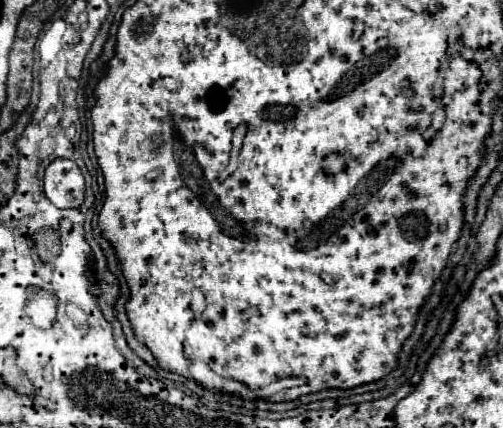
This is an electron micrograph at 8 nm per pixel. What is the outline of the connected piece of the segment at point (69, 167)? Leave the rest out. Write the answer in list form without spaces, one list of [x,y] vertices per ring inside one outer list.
[[[57,158],[47,166],[45,196],[57,208],[79,208],[85,202],[85,178],[73,160]]]

